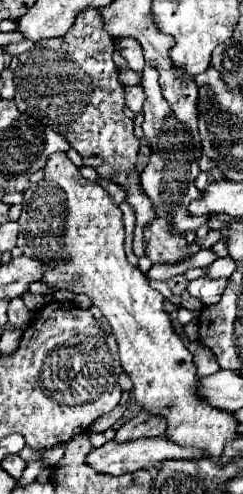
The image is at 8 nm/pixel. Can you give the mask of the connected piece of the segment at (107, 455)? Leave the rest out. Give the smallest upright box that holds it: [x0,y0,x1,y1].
[87,438,197,476]

